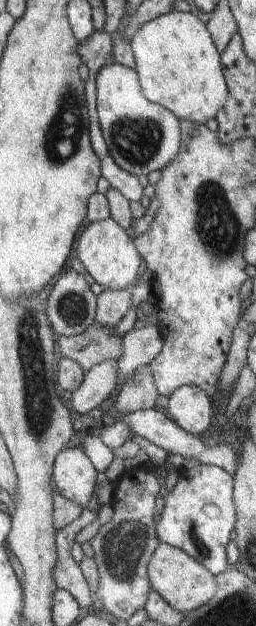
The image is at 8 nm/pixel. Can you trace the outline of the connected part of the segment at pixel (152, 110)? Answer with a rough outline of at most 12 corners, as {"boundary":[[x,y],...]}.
{"boundary":[[99,70],[96,111],[111,158],[139,177],[181,146],[180,121],[135,70]]}

